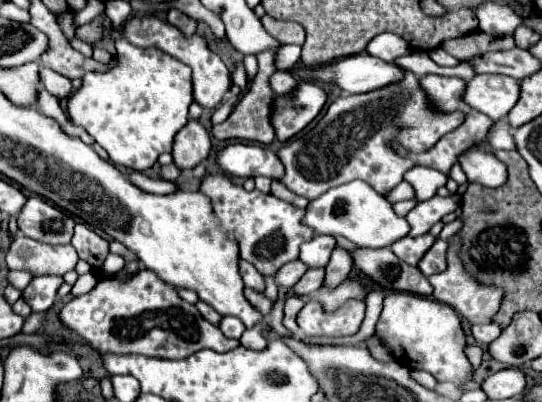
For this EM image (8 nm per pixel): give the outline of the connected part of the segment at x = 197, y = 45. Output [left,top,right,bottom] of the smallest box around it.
[120,16,232,110]

